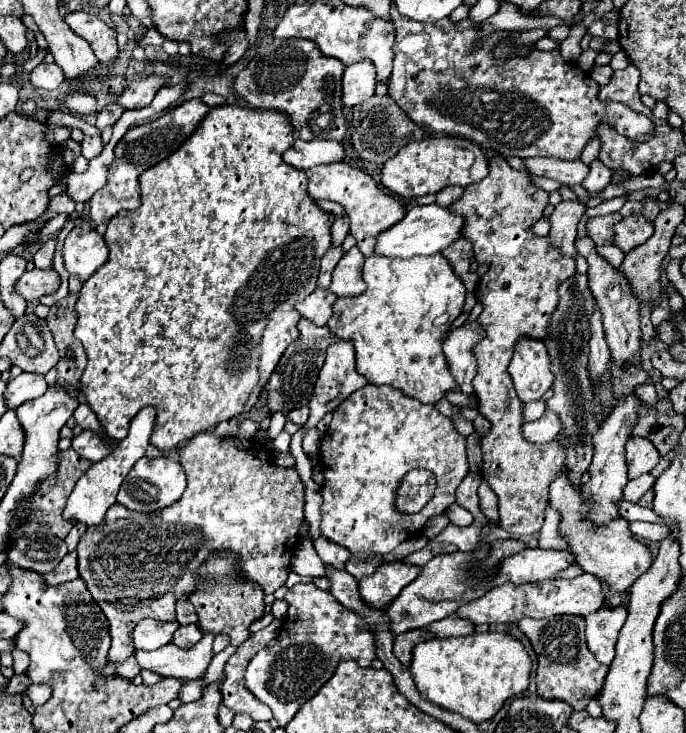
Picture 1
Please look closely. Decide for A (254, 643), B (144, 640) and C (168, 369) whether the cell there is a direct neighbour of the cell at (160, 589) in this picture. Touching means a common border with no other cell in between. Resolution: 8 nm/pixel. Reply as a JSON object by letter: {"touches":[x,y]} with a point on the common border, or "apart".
{"A":"apart","B":{"touches":[143,620]},"C":{"touches":[191,439]}}

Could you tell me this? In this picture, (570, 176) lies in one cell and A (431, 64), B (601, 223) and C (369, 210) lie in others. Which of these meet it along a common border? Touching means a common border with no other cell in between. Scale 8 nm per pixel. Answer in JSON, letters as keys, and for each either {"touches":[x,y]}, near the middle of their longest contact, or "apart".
{"A":{"touches":[551,157]},"B":"apart","C":"apart"}

